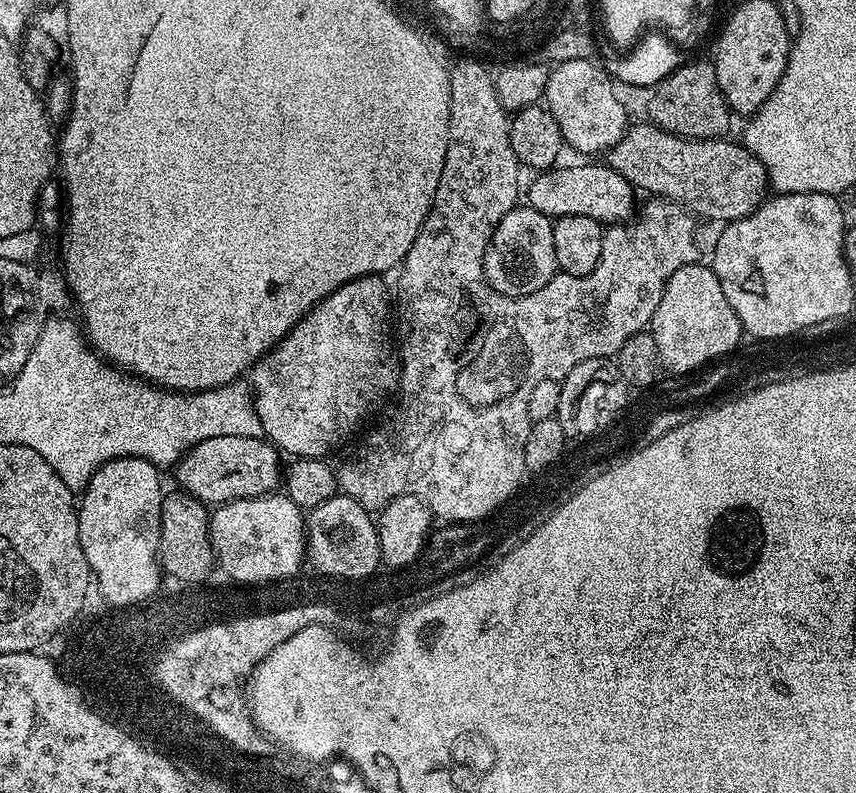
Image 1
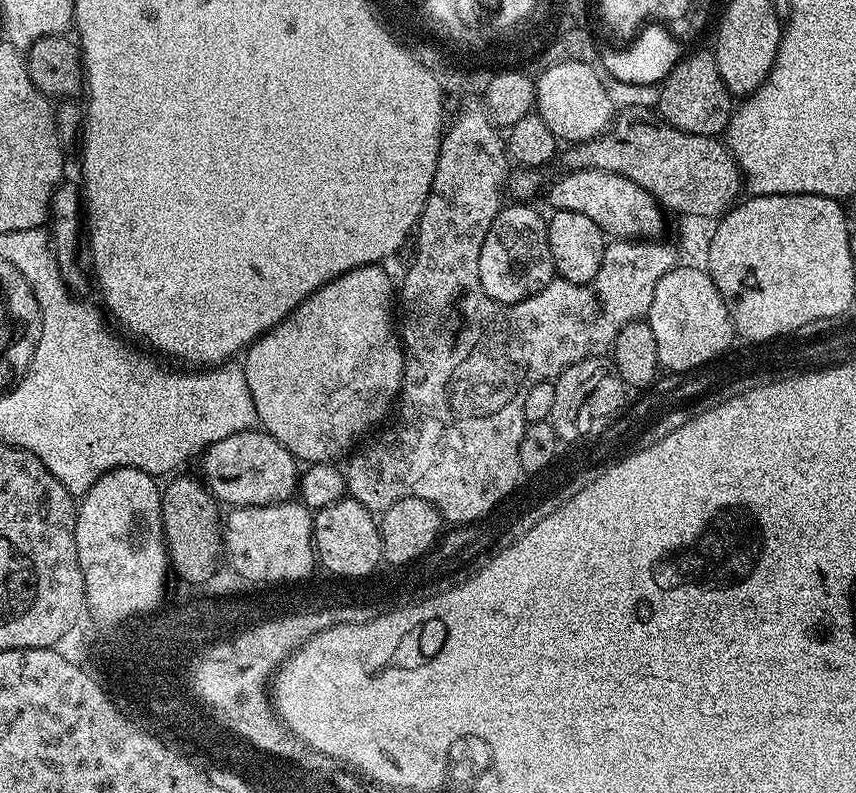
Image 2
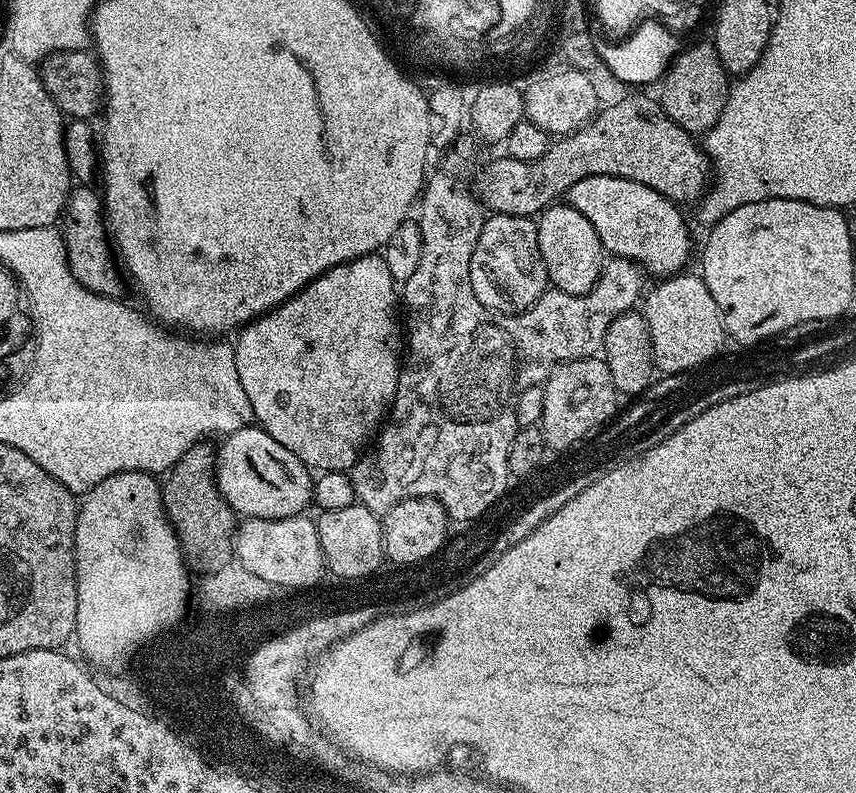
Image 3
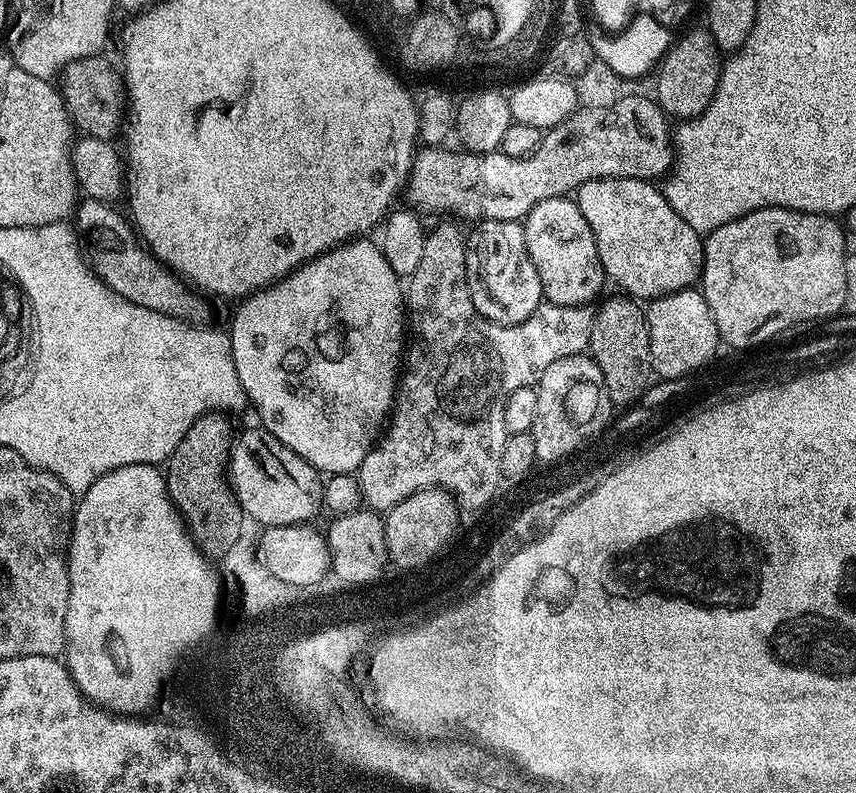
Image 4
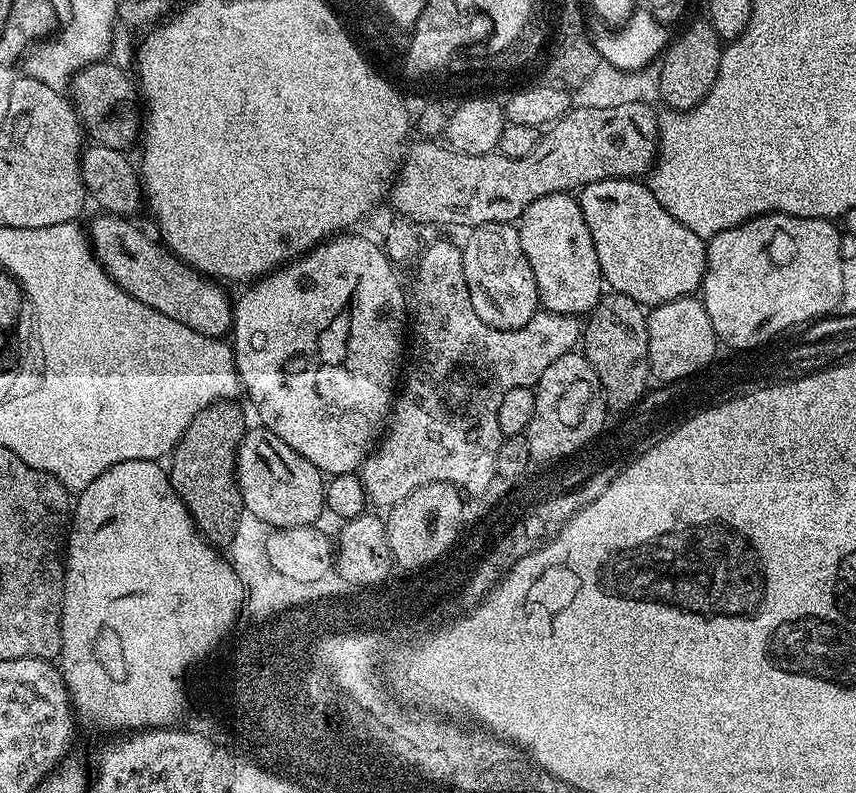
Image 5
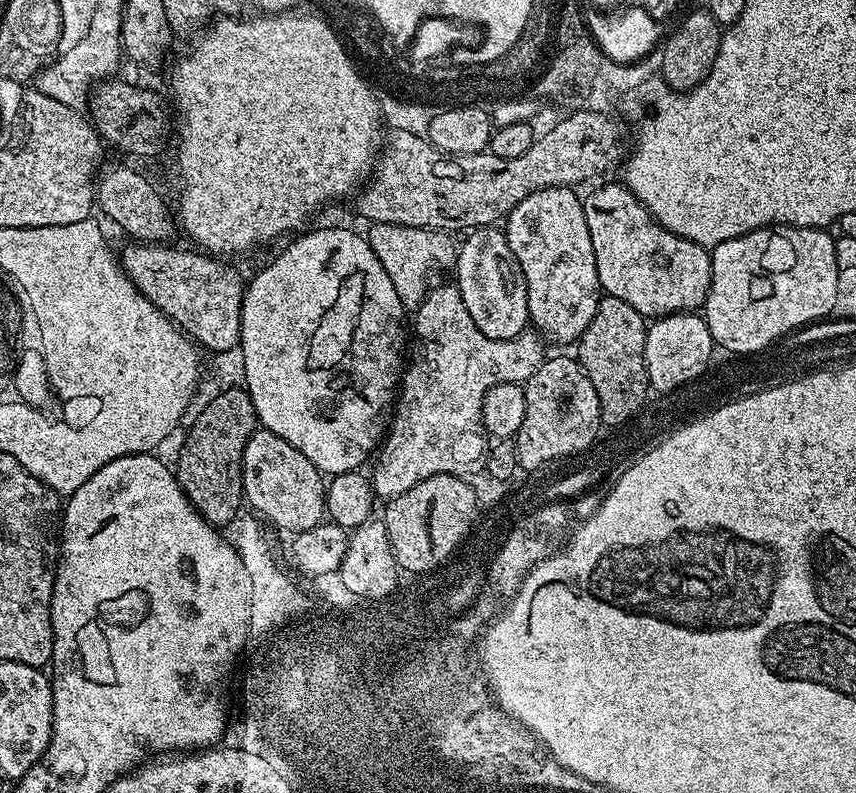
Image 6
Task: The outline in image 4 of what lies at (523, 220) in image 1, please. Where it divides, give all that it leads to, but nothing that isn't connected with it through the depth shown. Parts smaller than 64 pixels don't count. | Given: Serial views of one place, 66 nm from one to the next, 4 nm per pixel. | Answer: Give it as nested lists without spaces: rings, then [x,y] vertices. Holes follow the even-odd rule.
[[[481,220],[475,225],[473,232],[469,231],[466,236],[466,278],[470,298],[478,310],[488,320],[499,324],[517,324],[526,322],[534,310],[544,300],[542,290],[542,278],[538,278],[538,270],[530,258],[526,248],[526,234],[524,225],[519,220]]]

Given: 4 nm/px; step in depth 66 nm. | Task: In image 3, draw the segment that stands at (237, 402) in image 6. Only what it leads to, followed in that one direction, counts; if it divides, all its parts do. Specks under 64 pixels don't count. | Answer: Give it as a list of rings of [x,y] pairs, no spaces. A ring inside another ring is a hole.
[[[201,442],[190,446],[178,462],[169,468],[162,480],[164,515],[173,528],[183,536],[184,548],[195,568],[220,568],[234,558],[234,541],[238,516],[224,500],[216,484],[216,453],[211,443]]]

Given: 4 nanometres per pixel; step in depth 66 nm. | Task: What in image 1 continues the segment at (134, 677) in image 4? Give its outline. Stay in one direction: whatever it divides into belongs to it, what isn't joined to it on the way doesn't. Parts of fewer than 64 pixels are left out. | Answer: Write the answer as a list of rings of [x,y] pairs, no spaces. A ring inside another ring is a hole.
[[[133,456],[130,458],[118,458],[103,464],[90,478],[88,487],[83,491],[86,496],[84,500],[84,548],[86,549],[88,560],[92,560],[94,571],[100,572],[102,594],[107,594],[110,602],[125,604],[131,600],[140,600],[140,596],[148,596],[148,592],[152,592],[152,588],[156,588],[156,568],[152,568],[152,548],[156,548],[156,513],[162,506],[165,497],[165,493],[163,491],[160,492],[160,472],[161,469],[148,460],[134,458]]]

